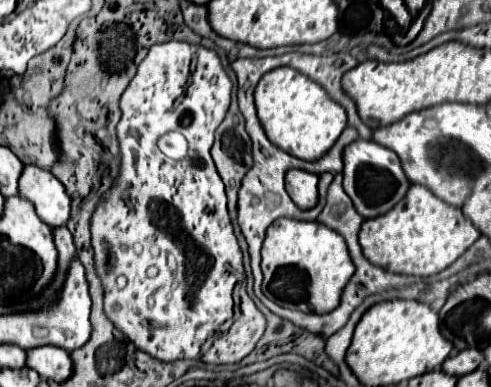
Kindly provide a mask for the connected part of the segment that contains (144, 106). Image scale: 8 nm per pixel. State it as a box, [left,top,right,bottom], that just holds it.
[90,40,266,364]

